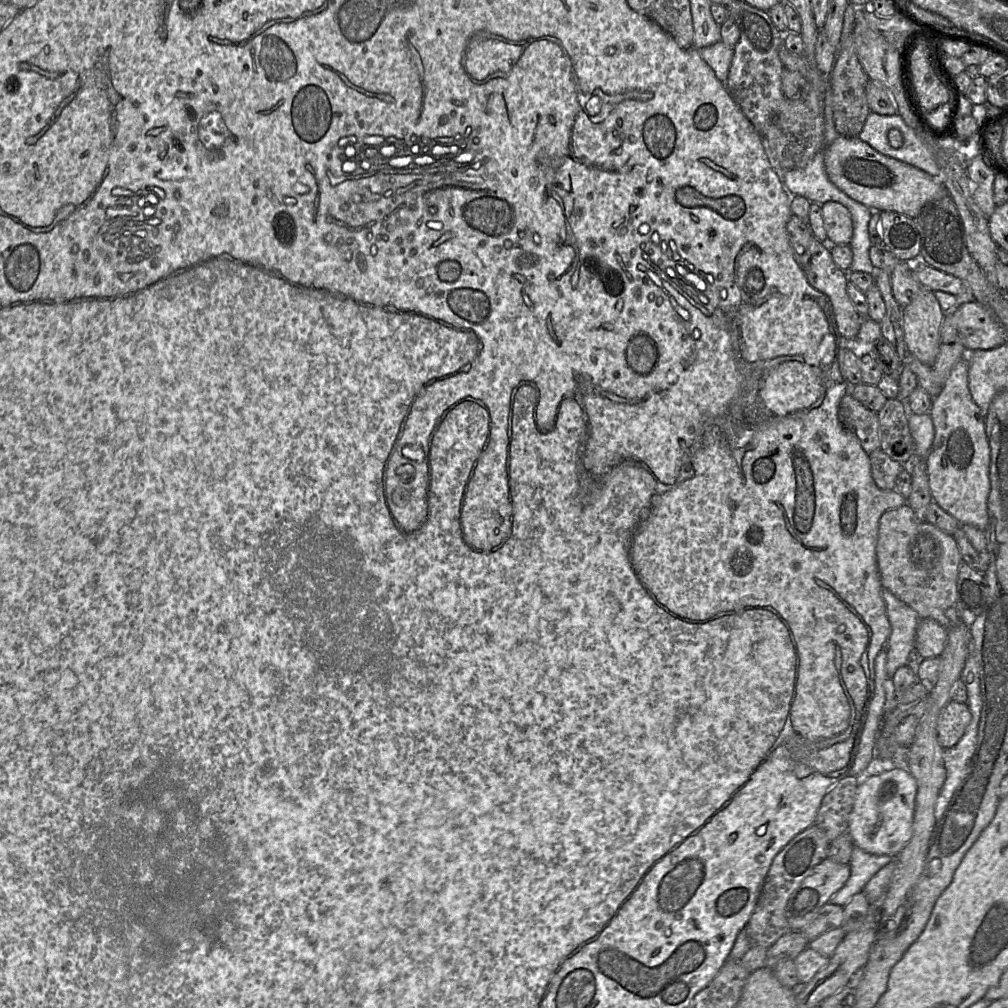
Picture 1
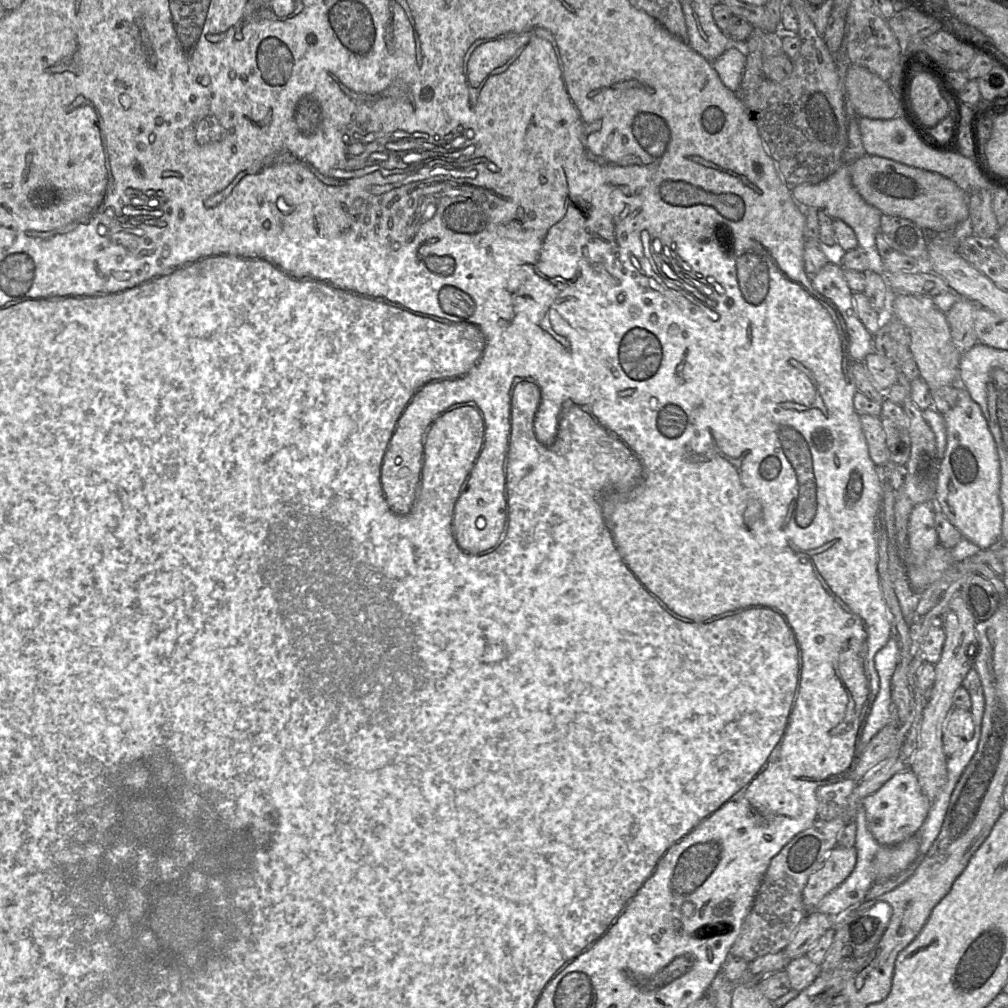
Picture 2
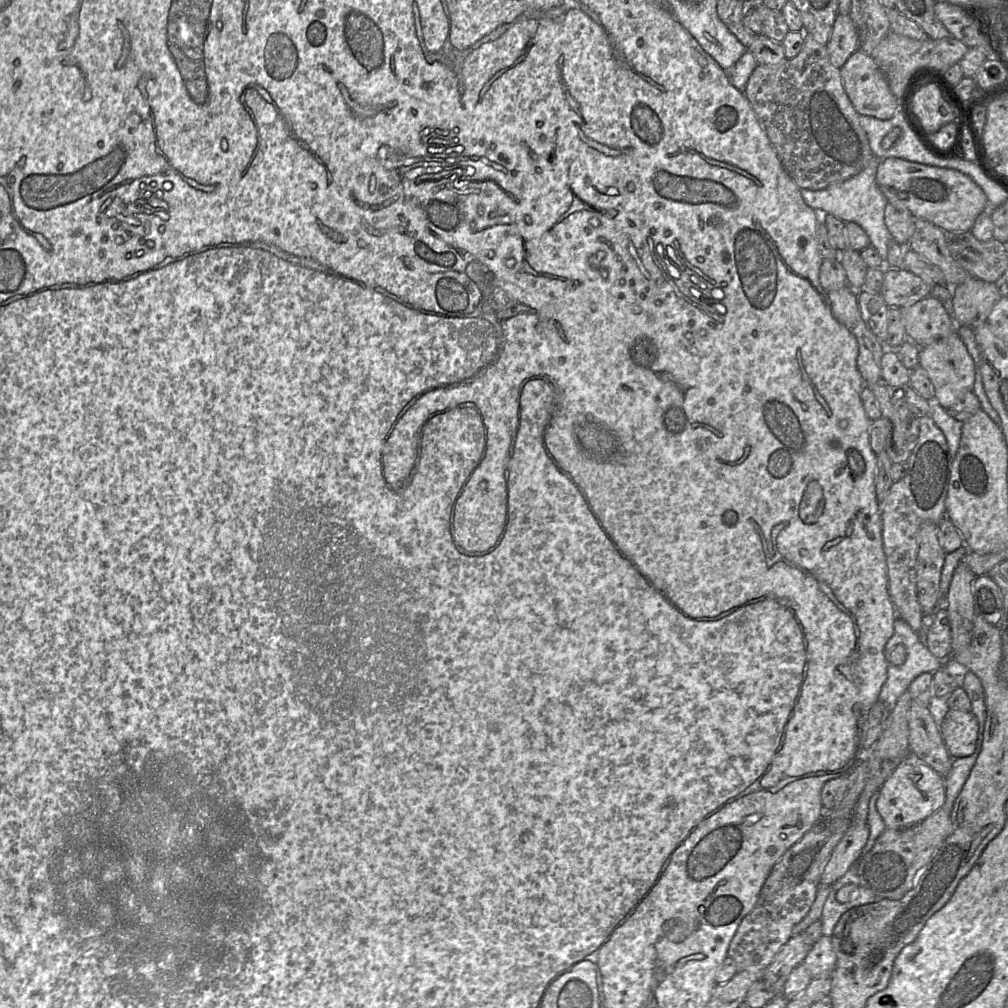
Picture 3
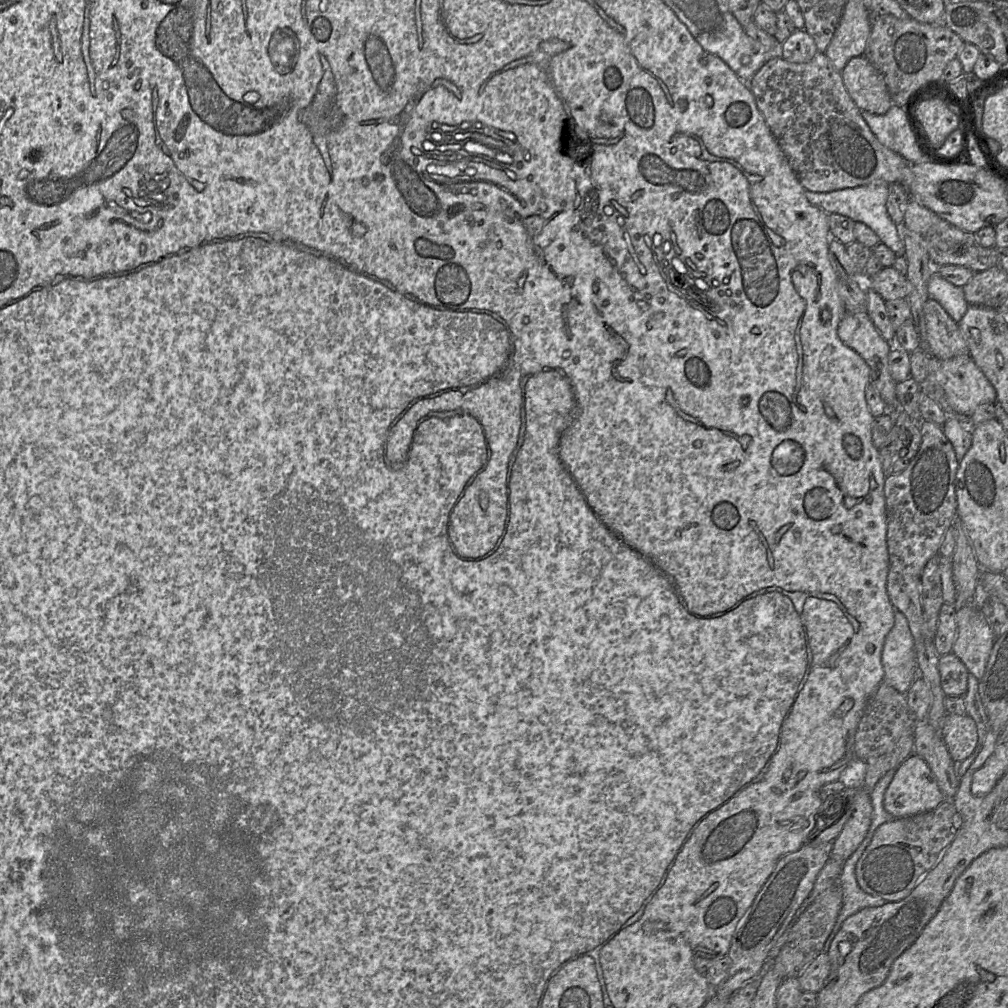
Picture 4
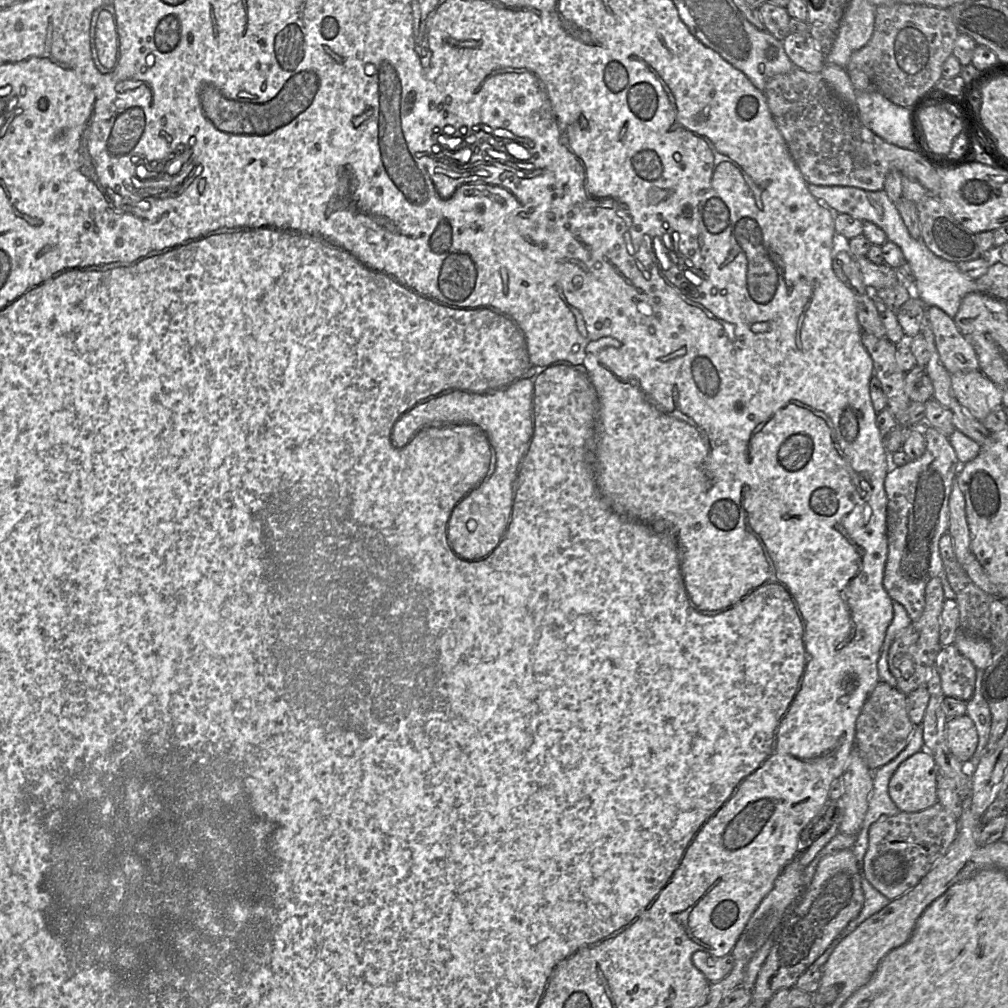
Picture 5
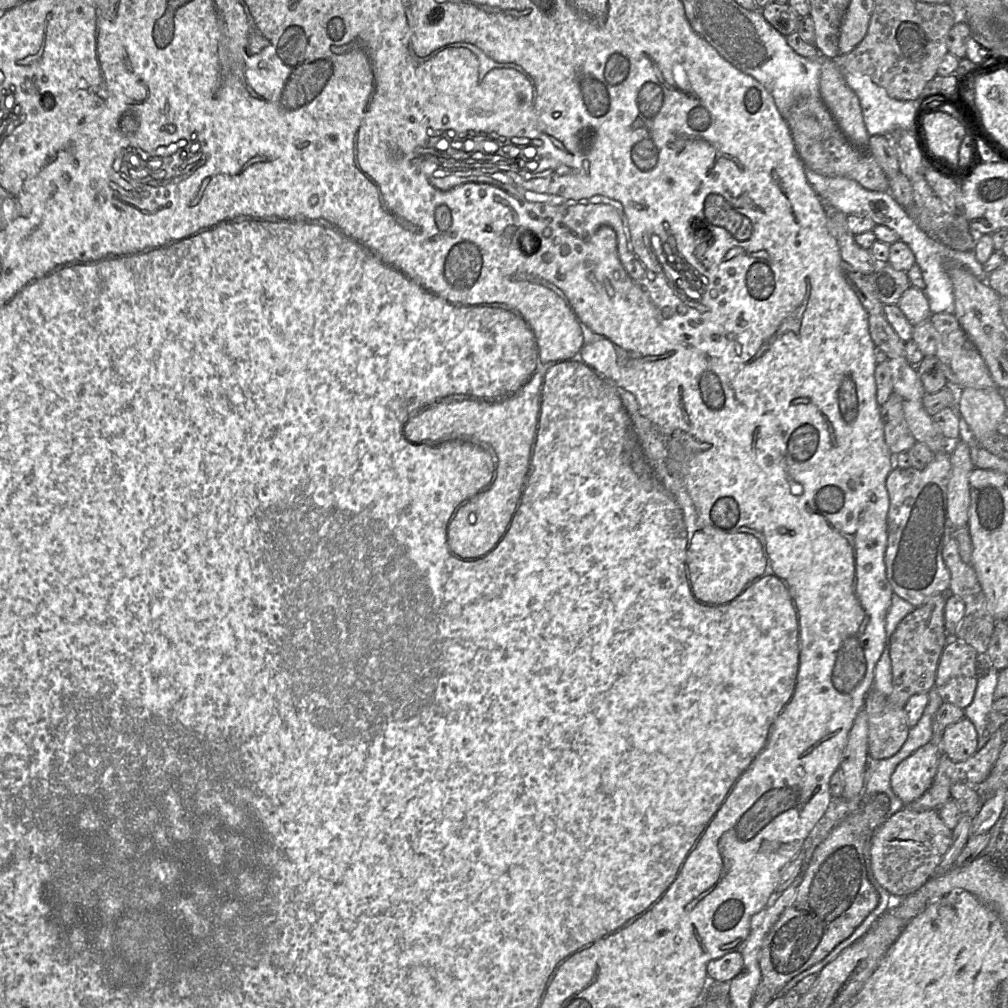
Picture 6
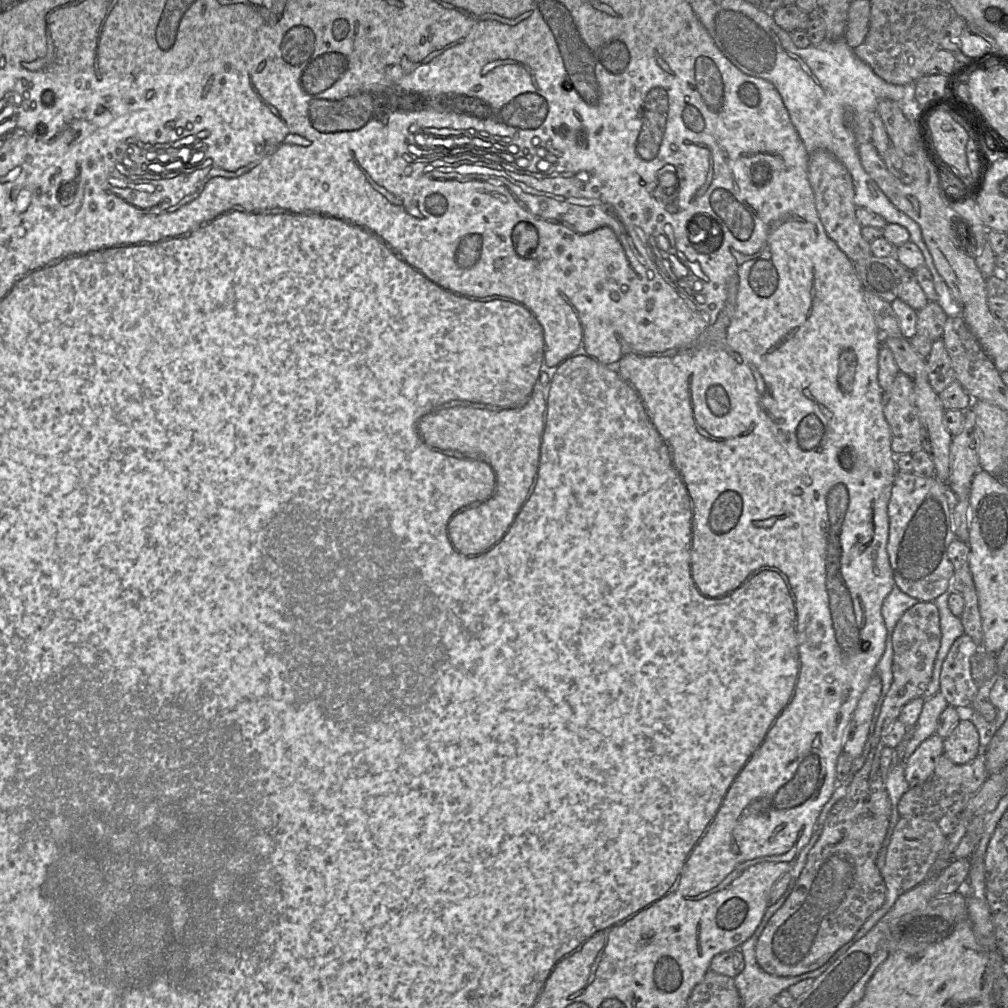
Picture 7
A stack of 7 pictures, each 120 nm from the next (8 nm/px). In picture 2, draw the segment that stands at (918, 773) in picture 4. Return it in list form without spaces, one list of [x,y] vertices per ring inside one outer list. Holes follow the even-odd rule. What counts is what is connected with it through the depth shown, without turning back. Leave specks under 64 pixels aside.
[[[911,769],[894,774],[879,790],[862,800],[867,826],[881,845],[896,845],[917,835],[930,811],[932,802],[923,794]]]

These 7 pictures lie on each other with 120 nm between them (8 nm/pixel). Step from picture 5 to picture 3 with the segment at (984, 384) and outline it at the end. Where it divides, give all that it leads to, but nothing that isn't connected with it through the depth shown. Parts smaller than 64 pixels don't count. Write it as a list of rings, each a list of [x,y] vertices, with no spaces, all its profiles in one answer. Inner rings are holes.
[[[957,332],[920,347],[919,365],[925,369],[934,386],[936,403],[945,409],[952,408],[965,392],[972,391],[976,365]]]

